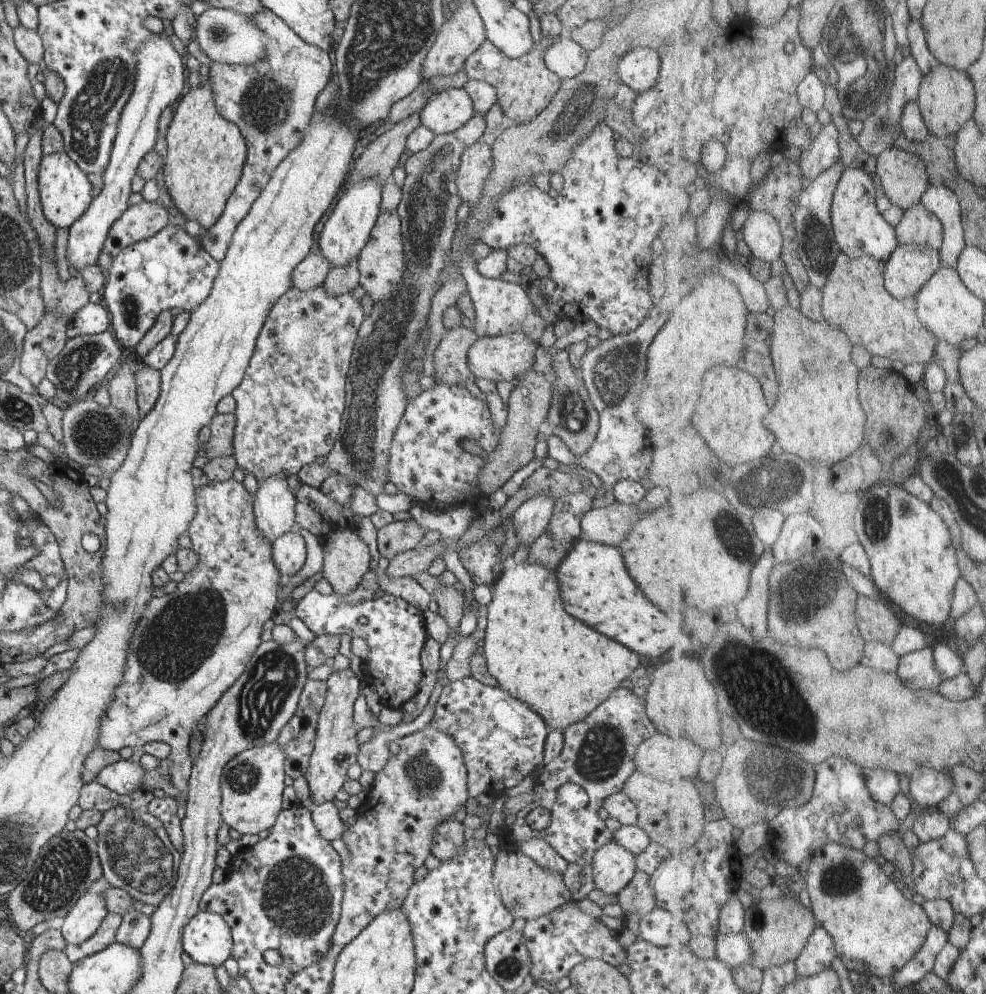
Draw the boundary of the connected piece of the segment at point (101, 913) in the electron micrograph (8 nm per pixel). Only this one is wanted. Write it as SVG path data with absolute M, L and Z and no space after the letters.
M89 890L80 896L80 900L70 908L64 917L61 936L70 946L80 946L90 940L102 925L109 912L106 910L104 894Z

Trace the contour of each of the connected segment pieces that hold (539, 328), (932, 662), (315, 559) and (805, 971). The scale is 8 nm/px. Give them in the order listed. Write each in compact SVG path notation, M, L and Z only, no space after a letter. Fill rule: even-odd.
M458 248L458 250L460 250L458 258L460 258L461 276L476 311L476 319L473 322L476 335L485 338L522 332L524 336L532 338L534 344L538 344L546 325L530 300L527 287L481 276L478 273L478 264L469 254L466 254L466 250L464 248Z
M926 648L924 650L905 655L902 658L900 670L897 672L902 676L902 680L908 682L910 688L938 690L946 681L944 674L940 672L940 668L938 668L938 664L936 664L936 649L934 648Z
M304 528L296 529L304 538L307 547L307 556L302 568L295 575L286 578L284 588L281 591L280 602L281 600L286 600L286 598L291 598L295 587L310 578L310 576L316 576L323 568L323 546L319 535L312 534L308 530L304 530Z
M822 925L797 961L798 971L801 977L817 976L829 970L836 958L839 958L836 938Z

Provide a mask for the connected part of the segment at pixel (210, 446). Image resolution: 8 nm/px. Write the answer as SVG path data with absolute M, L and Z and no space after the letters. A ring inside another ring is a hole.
M217 413L212 418L210 427L210 440L205 444L202 454L208 460L233 455L233 436L236 428L235 414Z

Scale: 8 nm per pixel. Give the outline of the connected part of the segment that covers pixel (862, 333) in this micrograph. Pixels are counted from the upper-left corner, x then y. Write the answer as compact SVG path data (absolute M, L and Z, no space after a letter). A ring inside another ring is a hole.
M843 253L837 259L830 282L825 289L825 314L827 322L833 326L841 326L857 345L866 346L872 354L890 359L902 361L906 365L923 363L926 366L933 362L941 339L927 328L919 316L919 300L916 297L898 299L887 288L886 261L872 256L864 256L853 259L847 253Z

